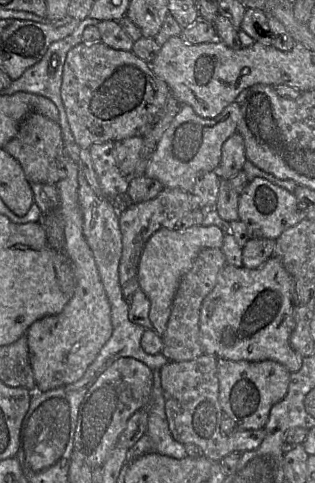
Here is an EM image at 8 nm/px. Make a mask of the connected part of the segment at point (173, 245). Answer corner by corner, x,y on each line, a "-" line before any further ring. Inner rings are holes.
197,225
187,229
160,229
147,241
140,258
137,279
150,301
149,319
159,336
162,337
166,330
181,279
191,269
200,251
221,248
224,236
217,226

